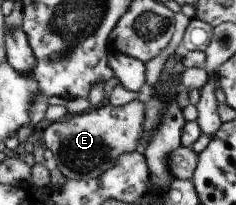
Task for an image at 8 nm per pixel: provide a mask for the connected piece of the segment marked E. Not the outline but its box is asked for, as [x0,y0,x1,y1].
[40,99,146,180]

